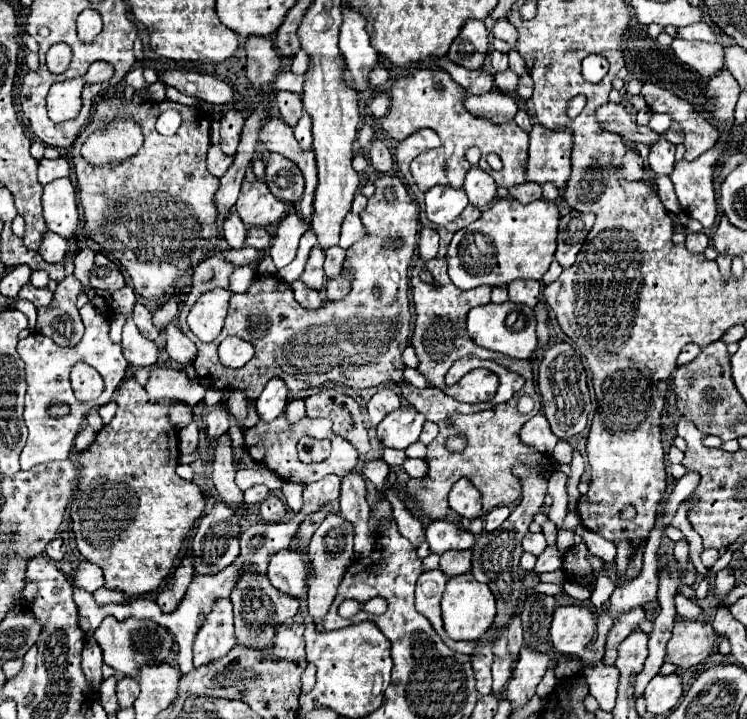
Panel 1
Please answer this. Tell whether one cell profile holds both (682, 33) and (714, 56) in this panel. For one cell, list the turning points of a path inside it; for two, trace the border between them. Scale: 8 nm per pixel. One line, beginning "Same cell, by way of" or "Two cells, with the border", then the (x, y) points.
Two cells, with the border (676, 38), (685, 39), (686, 41), (703, 41), (712, 43), (717, 42)

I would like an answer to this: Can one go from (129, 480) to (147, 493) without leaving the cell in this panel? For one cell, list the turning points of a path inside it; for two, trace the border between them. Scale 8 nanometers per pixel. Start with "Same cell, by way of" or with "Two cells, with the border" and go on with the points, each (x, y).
Same cell, by way of (137, 489)

